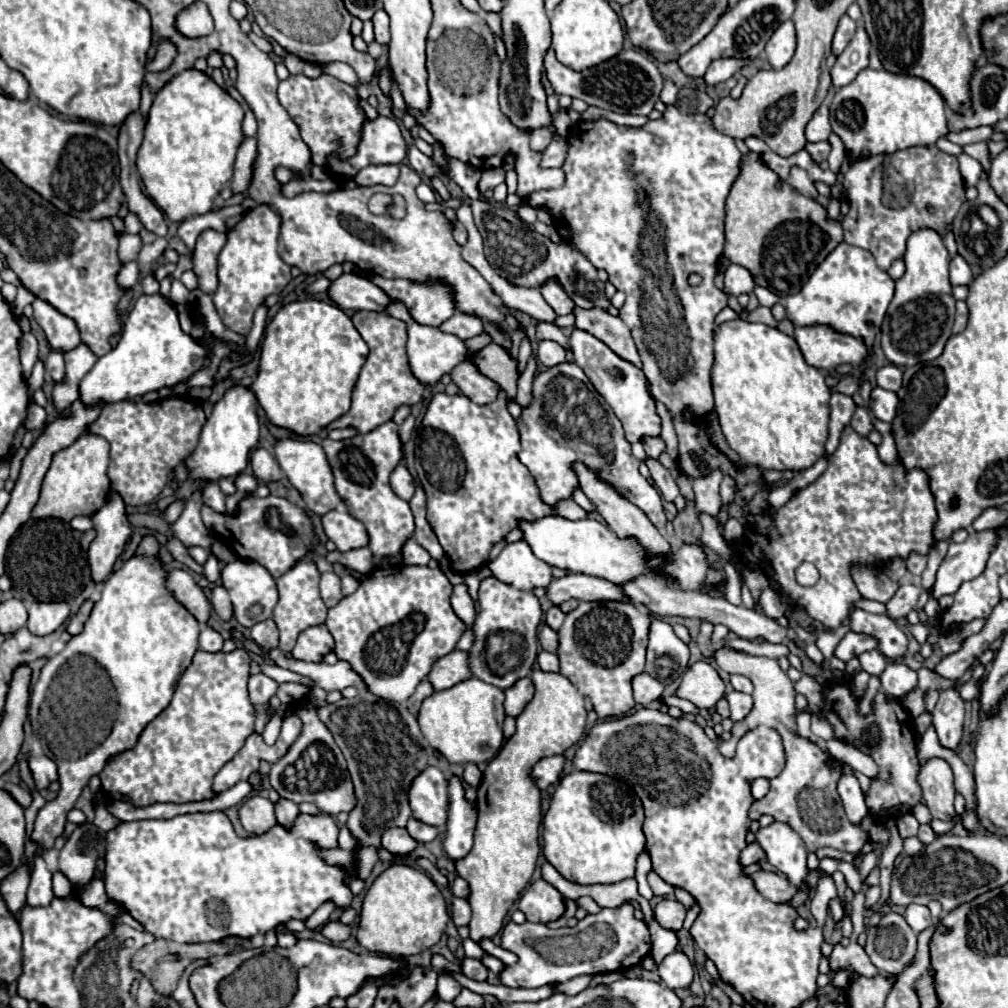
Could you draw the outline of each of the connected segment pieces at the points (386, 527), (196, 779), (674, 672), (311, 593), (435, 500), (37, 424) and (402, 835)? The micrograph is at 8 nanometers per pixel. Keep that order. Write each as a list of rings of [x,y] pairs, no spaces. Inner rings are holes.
[[[393,420],[377,426],[367,434],[357,434],[349,440],[331,440],[325,438],[321,442],[329,464],[333,468],[335,486],[349,514],[361,520],[369,532],[369,550],[375,558],[385,558],[391,554],[399,554],[405,540],[411,538],[415,530],[411,508],[405,500],[401,500],[389,486],[389,474],[403,458],[401,440],[397,432],[397,424]]]
[[[237,648],[229,654],[225,652],[203,652],[197,650],[191,666],[183,672],[171,704],[145,726],[137,744],[121,754],[115,754],[105,764],[105,770],[99,774],[101,788],[111,800],[133,802],[135,806],[149,806],[151,802],[201,802],[215,798],[211,788],[213,776],[221,766],[233,758],[245,744],[247,736],[255,730],[255,708],[247,696],[251,658],[243,648]]]
[[[651,620],[645,672],[663,684],[675,682],[689,662],[689,648],[665,620]]]
[[[313,556],[303,558],[287,574],[277,578],[277,588],[279,588],[279,602],[273,610],[273,620],[275,620],[279,634],[281,634],[279,650],[291,652],[299,632],[303,632],[305,628],[323,624],[325,618],[327,618],[327,606],[319,596],[319,570],[313,562]]]
[[[503,389],[499,392],[499,398],[487,406],[473,404],[463,394],[449,396],[445,392],[439,392],[429,402],[421,424],[423,424],[423,432],[419,446],[417,476],[427,496],[427,522],[433,528],[439,544],[443,546],[453,572],[467,574],[487,564],[491,548],[499,540],[503,540],[513,528],[517,528],[521,520],[535,522],[537,518],[545,518],[551,514],[569,520],[583,520],[587,516],[587,512],[571,498],[567,498],[565,502],[557,502],[557,510],[541,502],[541,494],[537,490],[537,484],[533,482],[533,476],[529,474],[527,466],[523,466],[517,458],[521,450],[517,424],[507,410],[506,394]]]
[[[31,404],[29,406],[29,416],[27,416],[27,422],[25,422],[25,430],[29,430],[29,432],[43,430],[45,424],[47,424],[47,412],[41,406]]]
[[[389,828],[381,838],[381,846],[391,854],[409,854],[415,850],[417,842],[407,834],[405,828]]]

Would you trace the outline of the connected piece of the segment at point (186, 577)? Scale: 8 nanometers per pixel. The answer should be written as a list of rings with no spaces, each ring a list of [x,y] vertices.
[[[171,570],[167,586],[175,594],[175,598],[199,620],[199,624],[207,624],[211,616],[211,602],[189,572]]]

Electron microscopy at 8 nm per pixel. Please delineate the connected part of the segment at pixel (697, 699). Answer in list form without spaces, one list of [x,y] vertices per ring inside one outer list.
[[[699,660],[689,666],[675,694],[693,702],[697,708],[713,708],[725,696],[725,686],[717,670],[709,662]]]

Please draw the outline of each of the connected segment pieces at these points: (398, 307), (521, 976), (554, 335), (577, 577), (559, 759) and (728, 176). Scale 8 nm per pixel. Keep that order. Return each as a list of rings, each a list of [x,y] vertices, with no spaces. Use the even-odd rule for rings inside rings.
[[[393,300],[393,306],[389,306],[387,310],[389,316],[399,316],[403,322],[407,322],[409,326],[409,340],[407,340],[407,356],[409,356],[409,364],[413,374],[423,382],[423,384],[437,384],[441,380],[443,374],[451,372],[457,364],[461,364],[467,358],[467,346],[461,338],[457,338],[455,334],[447,334],[441,332],[439,328],[429,328],[429,326],[421,326],[417,322],[411,320],[405,304],[401,300]]]
[[[629,902],[617,908],[603,908],[599,914],[579,920],[573,928],[549,928],[541,922],[507,922],[501,930],[501,948],[513,952],[517,964],[501,970],[501,984],[509,988],[537,988],[543,984],[561,984],[581,974],[621,972],[639,964],[651,952],[651,936],[647,924],[637,920],[633,910]]]
[[[541,322],[537,324],[537,340],[553,340],[557,342],[559,346],[563,346],[565,350],[569,350],[569,338],[563,334],[563,330],[555,324],[547,324],[547,322]]]
[[[567,574],[563,578],[557,578],[547,588],[547,598],[553,604],[561,604],[565,600],[577,598],[577,600],[621,600],[629,602],[621,586],[587,574]]]
[[[549,756],[549,758],[541,758],[535,766],[533,766],[533,780],[541,790],[547,790],[551,784],[557,784],[561,778],[565,766],[565,756]]]
[[[667,106],[667,110],[663,112],[663,116],[659,118],[659,120],[649,120],[645,126],[641,126],[641,128],[631,128],[631,126],[617,126],[617,124],[613,124],[613,122],[609,122],[609,120],[589,120],[589,122],[581,122],[581,124],[577,124],[573,130],[571,130],[571,134],[569,134],[569,154],[567,154],[567,160],[565,160],[565,164],[563,164],[563,170],[565,170],[565,184],[561,186],[561,188],[557,188],[557,190],[539,190],[539,192],[533,192],[531,194],[531,198],[527,200],[527,204],[531,204],[533,208],[541,208],[541,206],[545,206],[549,212],[551,212],[551,216],[553,216],[553,224],[555,224],[555,228],[557,228],[557,232],[559,232],[559,236],[565,240],[565,242],[569,242],[573,248],[577,248],[585,258],[589,258],[589,262],[599,270],[599,268],[603,268],[607,274],[609,274],[609,282],[615,286],[615,288],[619,288],[619,290],[623,290],[625,294],[627,294],[627,300],[625,300],[625,304],[623,304],[623,308],[621,308],[621,318],[623,318],[623,322],[631,328],[631,330],[639,330],[639,328],[685,328],[685,324],[687,324],[687,338],[689,338],[689,356],[693,356],[693,358],[679,358],[679,360],[683,360],[683,364],[681,364],[681,372],[679,372],[679,376],[677,378],[681,378],[681,380],[671,380],[671,376],[669,374],[665,374],[663,372],[663,368],[657,364],[657,366],[653,366],[653,368],[643,368],[643,372],[645,372],[645,376],[647,376],[647,380],[651,382],[651,390],[653,390],[653,396],[657,396],[665,406],[667,406],[667,410],[671,412],[671,416],[673,416],[673,424],[675,424],[675,430],[677,430],[677,438],[679,438],[679,470],[681,470],[681,474],[683,476],[687,476],[687,478],[701,478],[701,476],[705,476],[707,472],[711,472],[711,470],[715,470],[715,468],[721,468],[725,474],[729,474],[729,476],[733,476],[735,480],[737,480],[737,488],[741,488],[741,486],[745,486],[745,484],[749,484],[749,482],[757,482],[759,480],[759,470],[755,468],[755,466],[745,466],[743,470],[739,470],[739,468],[735,468],[735,464],[733,462],[729,462],[723,454],[719,454],[713,446],[711,446],[711,442],[709,442],[709,438],[707,438],[707,434],[703,434],[703,428],[701,426],[697,426],[697,424],[691,424],[687,418],[683,418],[683,412],[685,410],[691,410],[691,414],[693,416],[705,416],[707,412],[711,412],[713,410],[713,392],[711,392],[711,366],[713,366],[713,330],[715,330],[715,316],[727,306],[727,296],[713,284],[713,278],[715,278],[715,274],[717,274],[717,262],[719,262],[719,256],[723,254],[723,244],[725,244],[725,228],[723,228],[723,224],[725,224],[725,198],[727,198],[727,194],[729,194],[729,190],[731,190],[731,186],[733,186],[733,182],[735,182],[735,178],[739,176],[739,170],[741,170],[741,152],[737,150],[737,146],[735,146],[735,140],[733,138],[729,138],[729,136],[725,136],[725,134],[721,134],[721,132],[717,132],[715,130],[715,126],[713,126],[713,122],[711,122],[711,118],[707,116],[707,114],[681,114],[675,106]],[[639,196],[645,196],[645,200],[643,202],[639,202],[637,198]],[[691,272],[697,272],[697,274],[701,274],[703,276],[703,284],[701,286],[689,286],[687,284],[687,276],[691,274]],[[691,454],[701,454],[703,458],[705,458],[705,462],[699,466],[693,458],[691,458]]]

